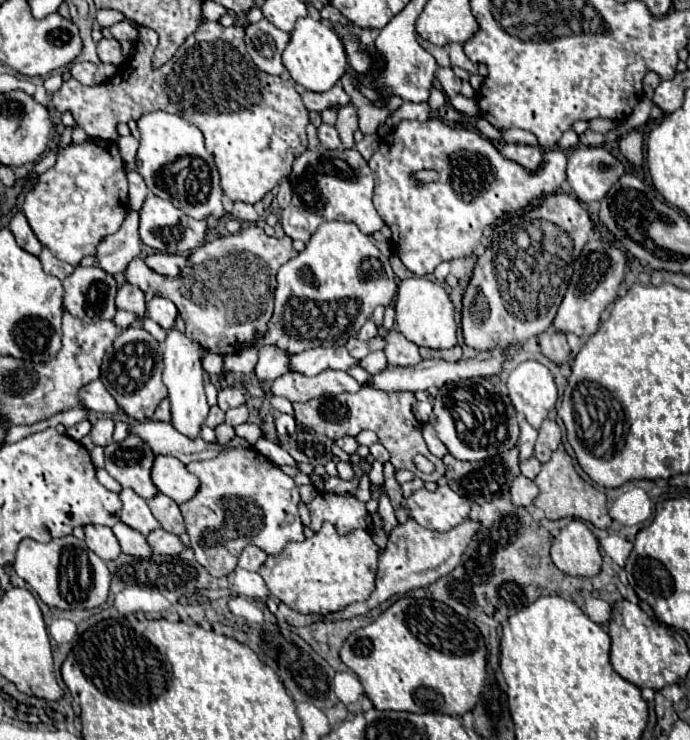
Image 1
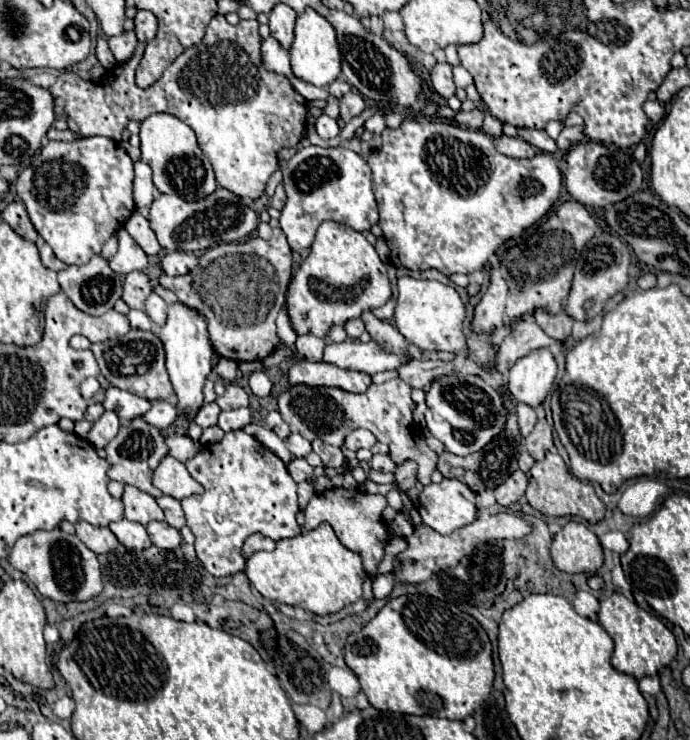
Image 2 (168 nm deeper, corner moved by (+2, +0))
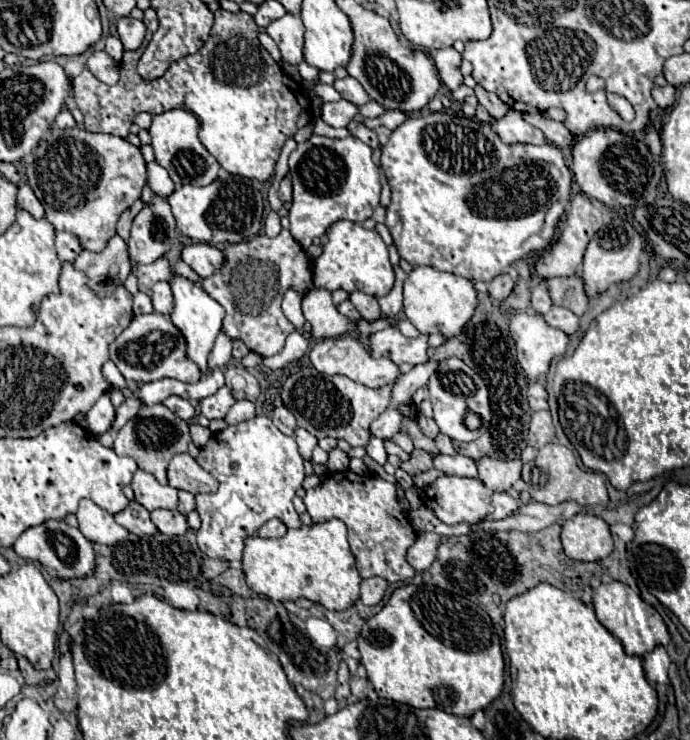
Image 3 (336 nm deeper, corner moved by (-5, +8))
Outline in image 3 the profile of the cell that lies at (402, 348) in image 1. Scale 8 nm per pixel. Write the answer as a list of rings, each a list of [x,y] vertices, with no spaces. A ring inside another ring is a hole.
[[[352,292],[350,294],[350,302],[356,306],[356,310],[362,314],[364,320],[374,322],[374,320],[382,318],[380,304],[378,304],[378,300],[374,296],[368,296],[364,292]]]

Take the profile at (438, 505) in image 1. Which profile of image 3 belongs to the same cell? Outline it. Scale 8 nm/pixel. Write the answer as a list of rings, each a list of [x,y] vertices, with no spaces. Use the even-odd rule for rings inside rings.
[[[440,476],[436,478],[430,486],[424,488],[424,504],[440,518],[444,524],[460,524],[460,522],[478,522],[492,514],[492,504],[490,504],[492,492],[484,488],[480,480],[474,478],[462,478],[462,476]]]

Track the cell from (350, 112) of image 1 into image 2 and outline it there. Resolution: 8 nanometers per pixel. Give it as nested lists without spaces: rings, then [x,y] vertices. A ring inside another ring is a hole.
[[[347,92],[341,98],[341,118],[345,122],[349,122],[351,118],[359,116],[363,110],[365,110],[365,102],[363,102],[363,98],[357,92]]]

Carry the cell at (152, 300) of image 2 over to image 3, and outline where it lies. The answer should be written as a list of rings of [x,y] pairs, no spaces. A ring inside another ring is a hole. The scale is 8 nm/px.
[[[156,282],[154,288],[152,288],[150,298],[152,298],[152,304],[154,304],[156,312],[166,314],[166,316],[172,312],[174,298],[172,298],[172,290],[170,290],[168,282]]]

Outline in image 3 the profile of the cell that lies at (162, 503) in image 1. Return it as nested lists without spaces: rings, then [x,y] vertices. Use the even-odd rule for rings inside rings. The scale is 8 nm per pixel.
[[[180,490],[180,492],[178,492],[178,512],[184,514],[184,516],[188,516],[194,508],[196,508],[196,504],[194,504],[194,494]]]

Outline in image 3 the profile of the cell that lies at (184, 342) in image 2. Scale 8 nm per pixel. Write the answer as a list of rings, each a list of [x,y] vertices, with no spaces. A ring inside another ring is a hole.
[[[176,276],[172,280],[172,292],[174,292],[174,312],[170,316],[172,324],[182,332],[182,336],[186,340],[186,356],[206,374],[210,350],[222,328],[224,308],[216,300],[212,300],[198,284],[194,284],[186,278],[180,278],[180,276]]]

